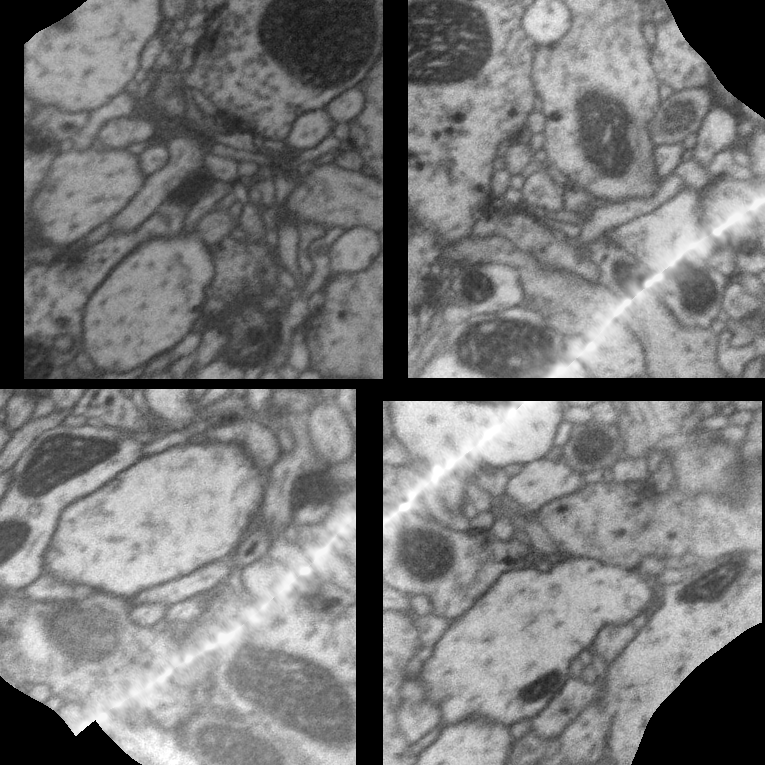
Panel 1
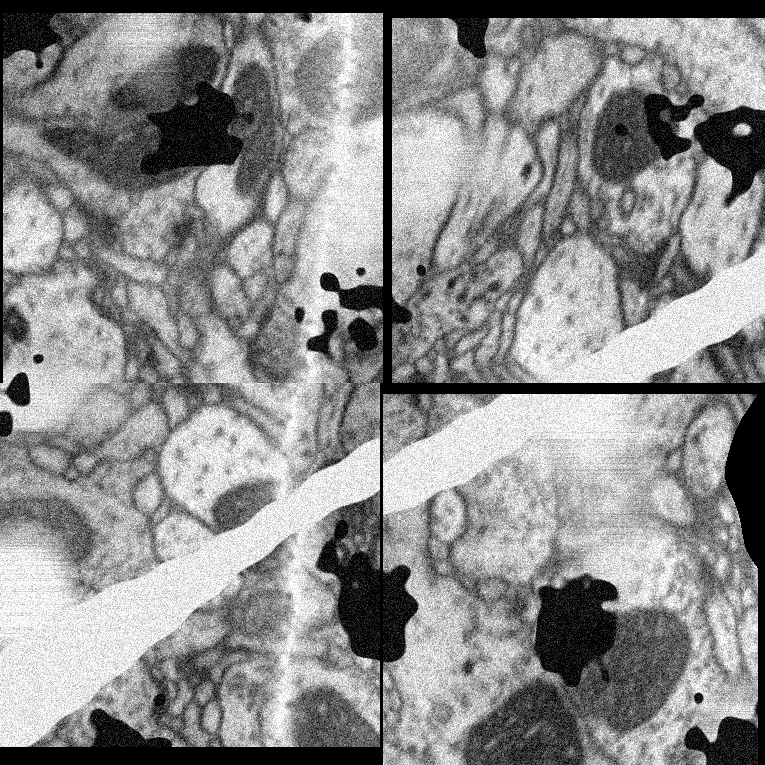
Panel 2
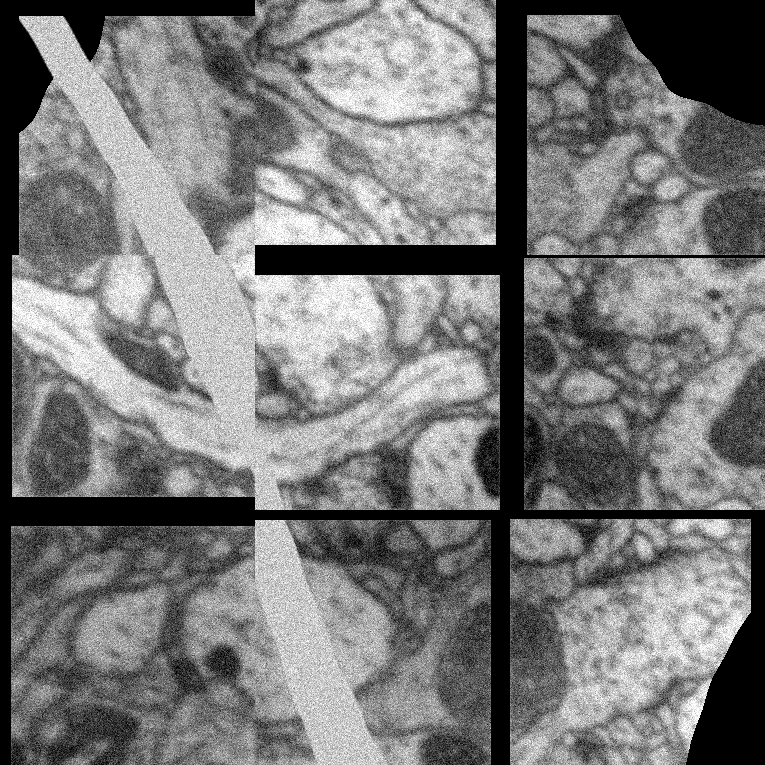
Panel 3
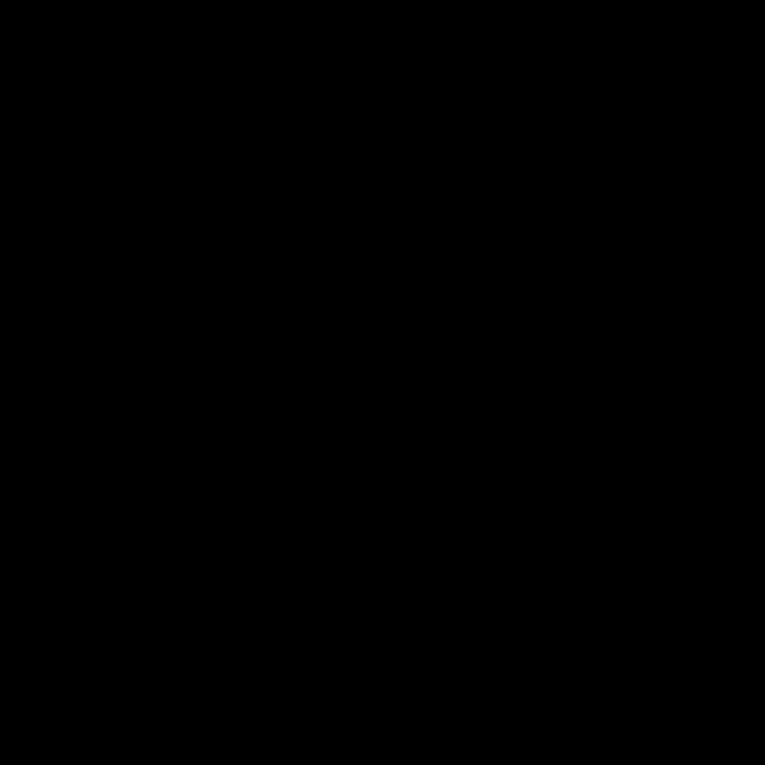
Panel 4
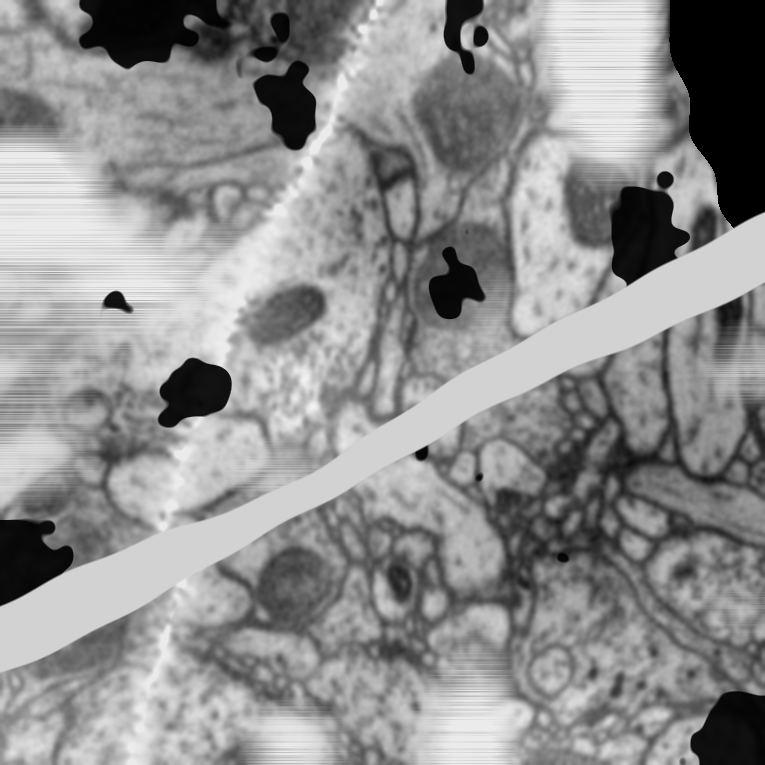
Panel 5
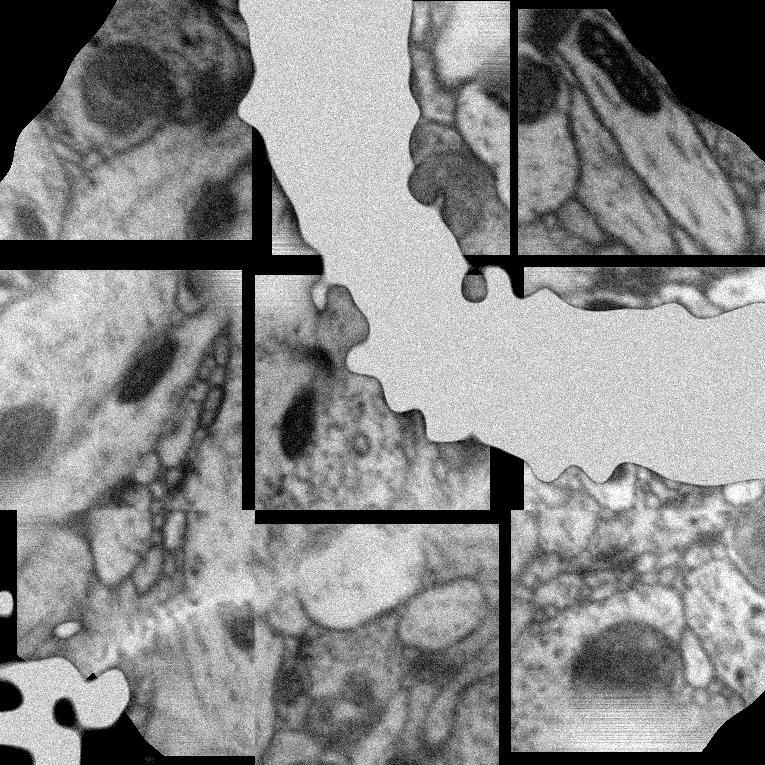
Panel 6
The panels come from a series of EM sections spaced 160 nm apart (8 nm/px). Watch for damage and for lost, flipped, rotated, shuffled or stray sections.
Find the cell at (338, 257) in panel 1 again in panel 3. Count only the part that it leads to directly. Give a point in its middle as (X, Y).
(553, 248)

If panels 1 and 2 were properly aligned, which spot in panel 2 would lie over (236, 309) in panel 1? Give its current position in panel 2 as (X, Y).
(487, 358)

